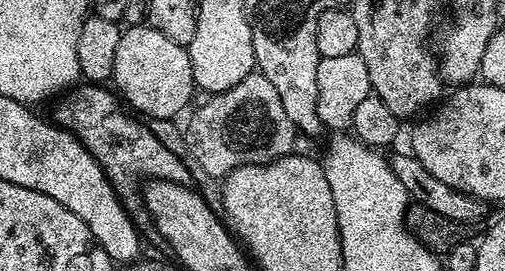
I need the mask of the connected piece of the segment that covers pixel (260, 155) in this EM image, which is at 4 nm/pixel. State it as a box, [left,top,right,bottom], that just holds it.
[189,70,299,178]

